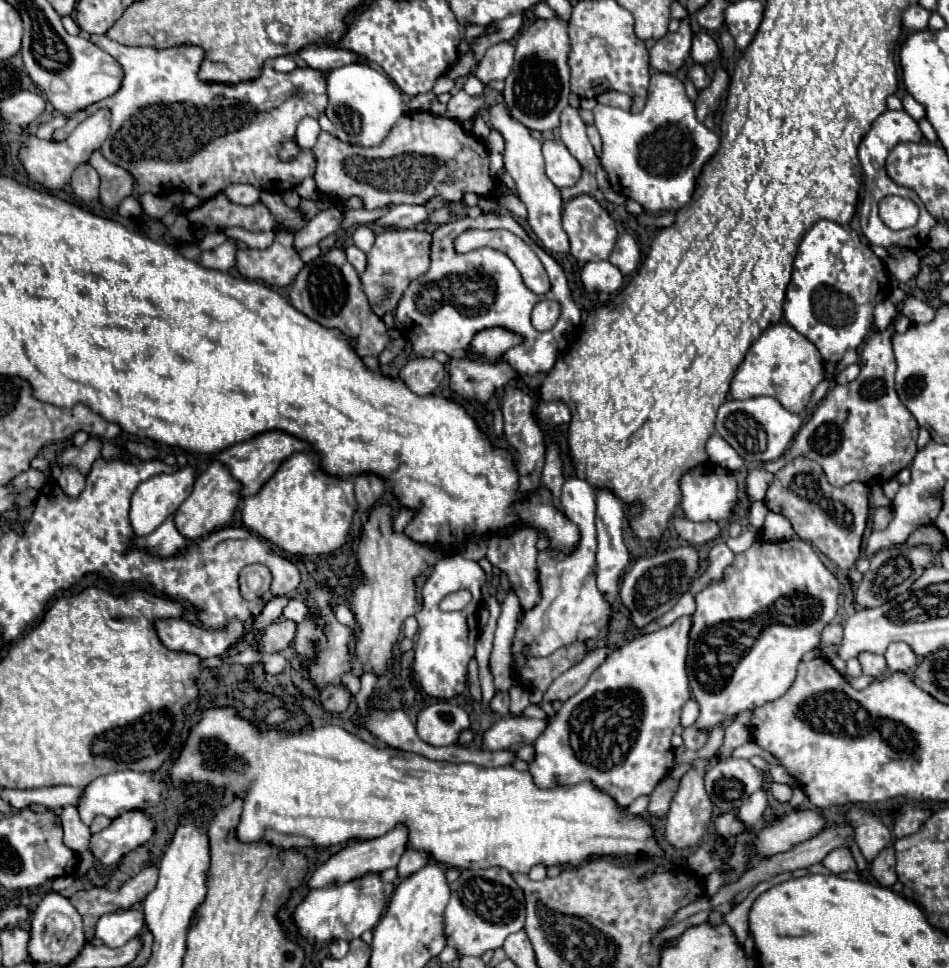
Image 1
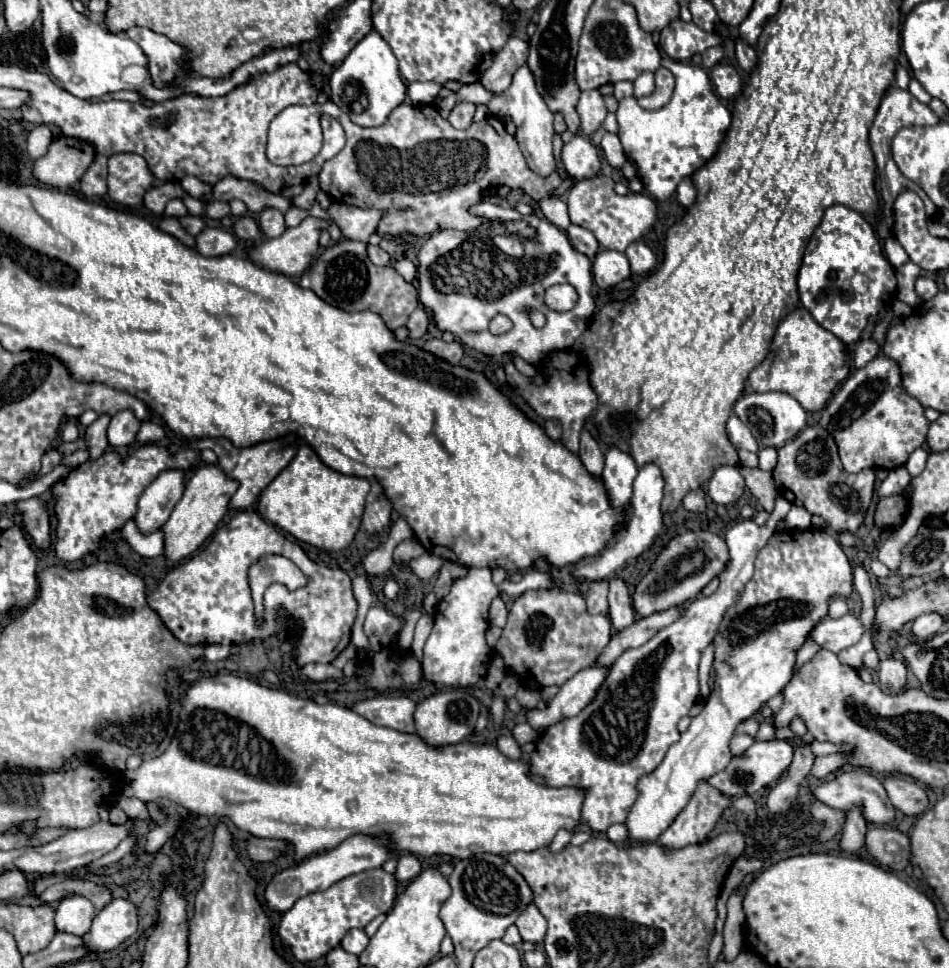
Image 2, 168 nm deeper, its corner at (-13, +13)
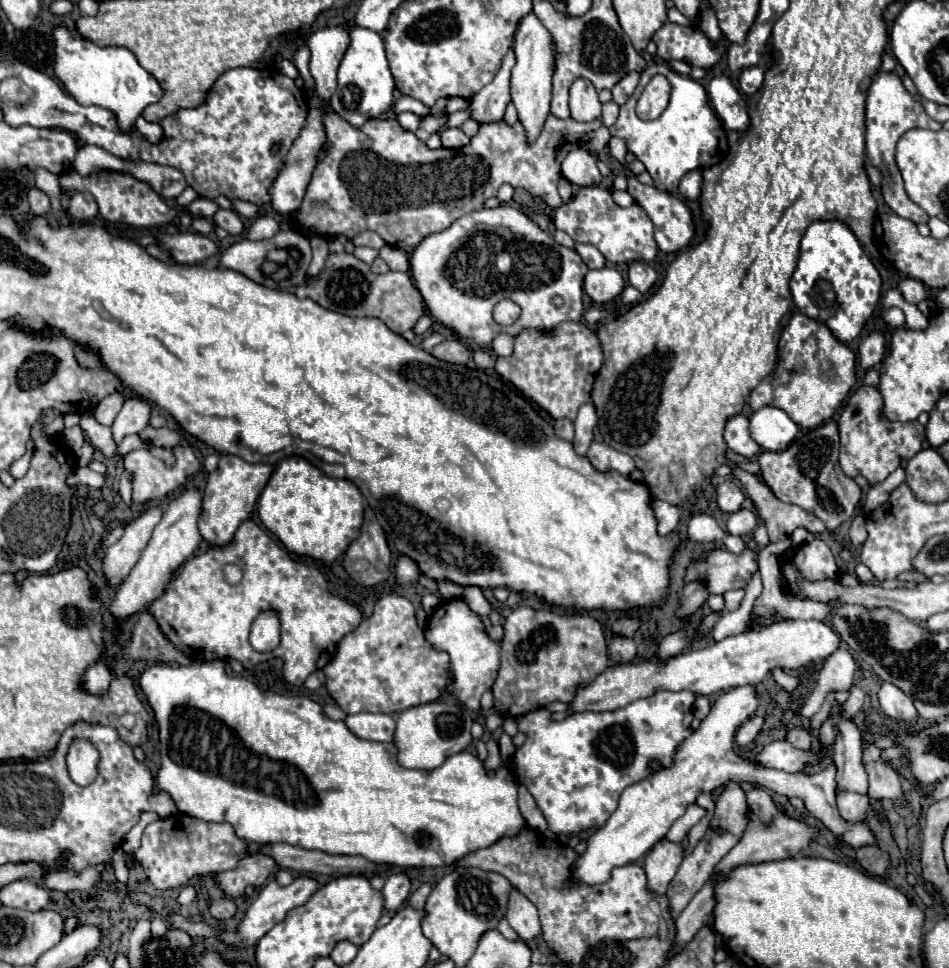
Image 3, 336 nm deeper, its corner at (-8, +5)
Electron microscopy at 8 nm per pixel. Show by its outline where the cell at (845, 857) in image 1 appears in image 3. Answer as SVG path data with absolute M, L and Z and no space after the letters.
M836 790L836 804L844 820L856 822L866 818L866 810L870 804L870 798L866 794L856 794L848 790Z

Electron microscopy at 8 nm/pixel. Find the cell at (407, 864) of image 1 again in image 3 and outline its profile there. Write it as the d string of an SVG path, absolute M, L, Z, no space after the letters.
M392 872L382 888L384 894L384 908L396 912L410 894L410 880L404 872Z

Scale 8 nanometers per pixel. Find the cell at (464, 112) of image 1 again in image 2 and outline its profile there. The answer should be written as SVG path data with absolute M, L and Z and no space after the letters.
M459 102L451 114L449 114L449 122L455 126L455 128L465 128L473 122L473 112L475 112L475 104L471 102Z

